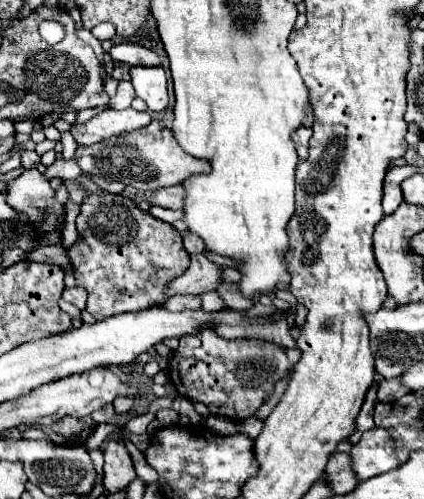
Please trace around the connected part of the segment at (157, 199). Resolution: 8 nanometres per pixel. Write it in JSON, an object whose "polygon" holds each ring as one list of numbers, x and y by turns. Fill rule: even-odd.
{"polygon":[[176,185,172,189,160,189,158,193,154,193,150,197,150,203,166,207,166,209,182,209,184,207,184,197,186,197,184,187]]}

